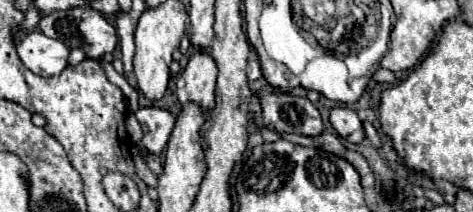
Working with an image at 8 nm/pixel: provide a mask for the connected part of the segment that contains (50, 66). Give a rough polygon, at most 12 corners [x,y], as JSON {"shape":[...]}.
{"shape":[[30,31],[16,53],[32,73],[50,77],[68,65],[62,41]]}

